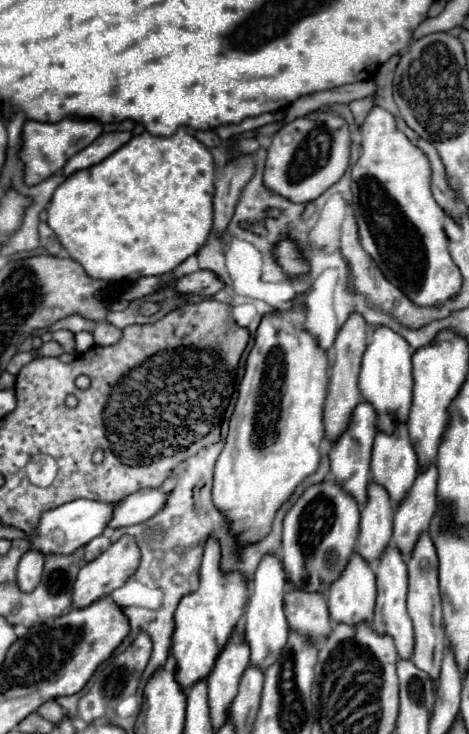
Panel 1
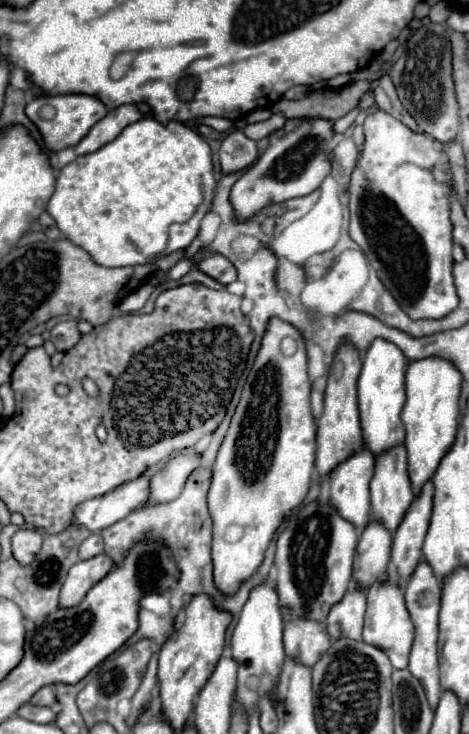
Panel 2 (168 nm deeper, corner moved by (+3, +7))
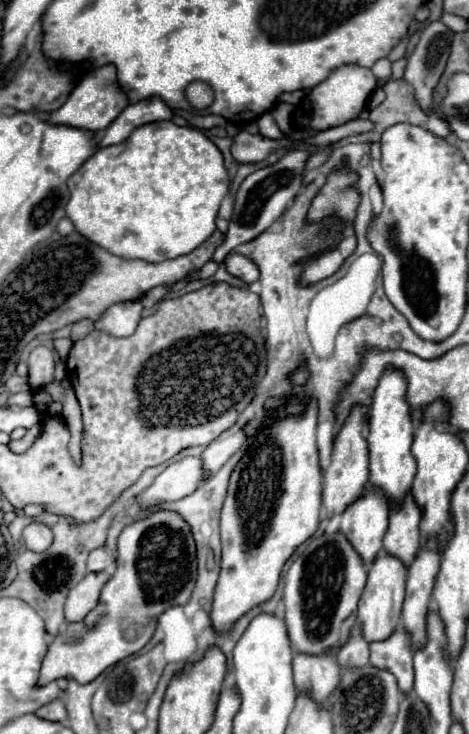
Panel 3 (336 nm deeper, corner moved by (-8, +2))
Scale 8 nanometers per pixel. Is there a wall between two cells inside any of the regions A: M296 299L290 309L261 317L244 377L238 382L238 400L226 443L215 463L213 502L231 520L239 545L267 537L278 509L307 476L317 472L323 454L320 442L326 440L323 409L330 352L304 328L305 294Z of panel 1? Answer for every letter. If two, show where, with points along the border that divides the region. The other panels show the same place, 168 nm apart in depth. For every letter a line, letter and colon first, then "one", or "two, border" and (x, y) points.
A: one

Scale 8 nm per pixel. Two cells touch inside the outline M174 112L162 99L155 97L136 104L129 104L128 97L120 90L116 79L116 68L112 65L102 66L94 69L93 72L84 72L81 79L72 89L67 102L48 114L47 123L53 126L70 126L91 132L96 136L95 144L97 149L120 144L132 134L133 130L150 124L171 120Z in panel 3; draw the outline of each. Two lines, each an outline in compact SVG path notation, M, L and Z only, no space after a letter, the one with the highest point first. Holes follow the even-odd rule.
M106 65L94 69L93 72L84 72L75 89L72 89L72 93L69 94L67 102L60 106L60 109L48 114L47 123L53 126L79 128L97 135L108 127L128 105L128 97L117 84L116 68Z
M158 97L129 104L108 127L97 134L96 147L100 149L120 144L139 126L150 122L171 120L173 114L172 109Z

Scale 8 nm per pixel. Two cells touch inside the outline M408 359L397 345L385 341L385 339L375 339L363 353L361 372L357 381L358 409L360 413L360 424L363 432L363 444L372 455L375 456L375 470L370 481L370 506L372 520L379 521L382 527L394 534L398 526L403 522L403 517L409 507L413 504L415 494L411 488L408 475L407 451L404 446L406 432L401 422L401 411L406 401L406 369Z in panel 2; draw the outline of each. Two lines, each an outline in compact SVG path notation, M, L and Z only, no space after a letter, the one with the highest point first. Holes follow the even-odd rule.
M375 339L363 353L357 381L358 409L364 447L375 457L392 447L404 445L406 432L401 422L401 411L406 401L407 366L408 359L401 349L385 339Z
M397 445L375 457L375 470L370 481L370 506L372 520L379 521L382 527L394 534L403 522L403 517L413 504L415 494L408 475L407 451L404 445Z

